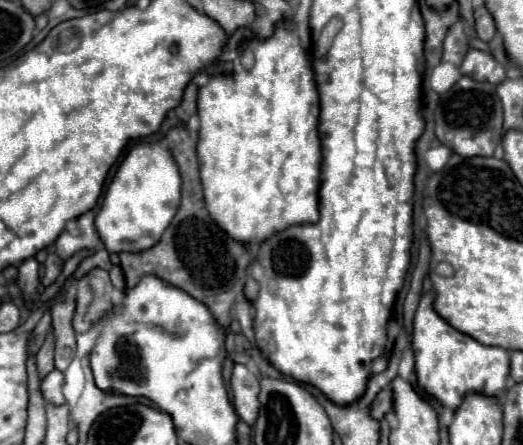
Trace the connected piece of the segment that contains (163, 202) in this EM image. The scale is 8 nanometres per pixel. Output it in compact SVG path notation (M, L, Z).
M161 142L135 144L105 192L101 210L95 216L95 228L109 252L141 252L159 242L179 208L179 200L181 176L171 152Z

